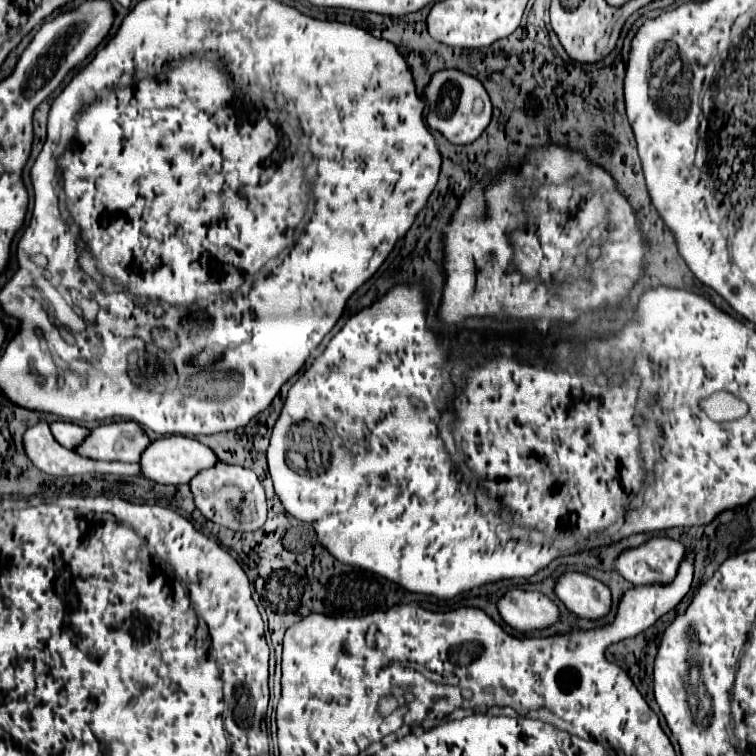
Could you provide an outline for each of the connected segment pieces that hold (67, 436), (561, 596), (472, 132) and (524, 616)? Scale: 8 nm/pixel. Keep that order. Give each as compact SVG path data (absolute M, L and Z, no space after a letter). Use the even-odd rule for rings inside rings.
M62 420L52 422L50 430L52 430L52 436L58 440L58 444L62 444L64 448L76 448L78 442L82 442L84 436L88 436L86 428L72 422L62 422Z
M582 572L560 574L554 586L554 594L570 612L590 620L604 616L612 602L610 590L602 582Z
M444 68L444 70L434 72L422 92L422 98L428 104L426 124L432 130L438 130L452 144L472 144L484 132L492 116L492 104L480 80L456 68ZM476 102L482 102L482 112L474 112Z
M510 590L498 600L498 612L506 624L520 632L542 630L558 620L556 604L540 592Z

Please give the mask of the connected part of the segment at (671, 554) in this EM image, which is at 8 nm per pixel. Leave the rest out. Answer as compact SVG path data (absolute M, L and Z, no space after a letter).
M654 536L636 548L622 550L616 560L616 572L626 578L634 586L646 586L654 582L670 582L676 572L678 564L686 548L668 538L668 536Z

